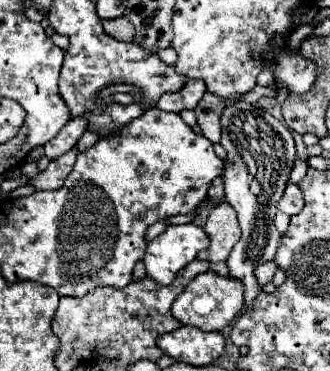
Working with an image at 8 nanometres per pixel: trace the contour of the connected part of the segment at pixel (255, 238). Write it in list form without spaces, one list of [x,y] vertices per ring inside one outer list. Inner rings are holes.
[[[237,100],[235,104],[225,106],[221,114],[221,130],[221,146],[227,150],[227,160],[223,168],[225,200],[237,212],[243,232],[241,240],[227,258],[227,266],[229,276],[243,280],[245,306],[253,308],[257,294],[261,292],[253,270],[257,268],[257,264],[273,260],[279,248],[281,234],[273,224],[273,218],[277,214],[277,202],[285,192],[285,184],[289,182],[291,168],[297,160],[297,150],[291,130],[281,120],[245,100]]]

